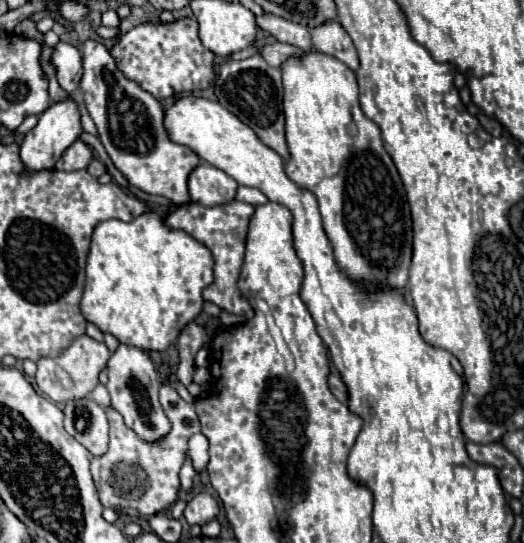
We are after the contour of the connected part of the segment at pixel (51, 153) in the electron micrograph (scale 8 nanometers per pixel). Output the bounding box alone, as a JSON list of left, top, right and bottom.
[21,100,81,170]

